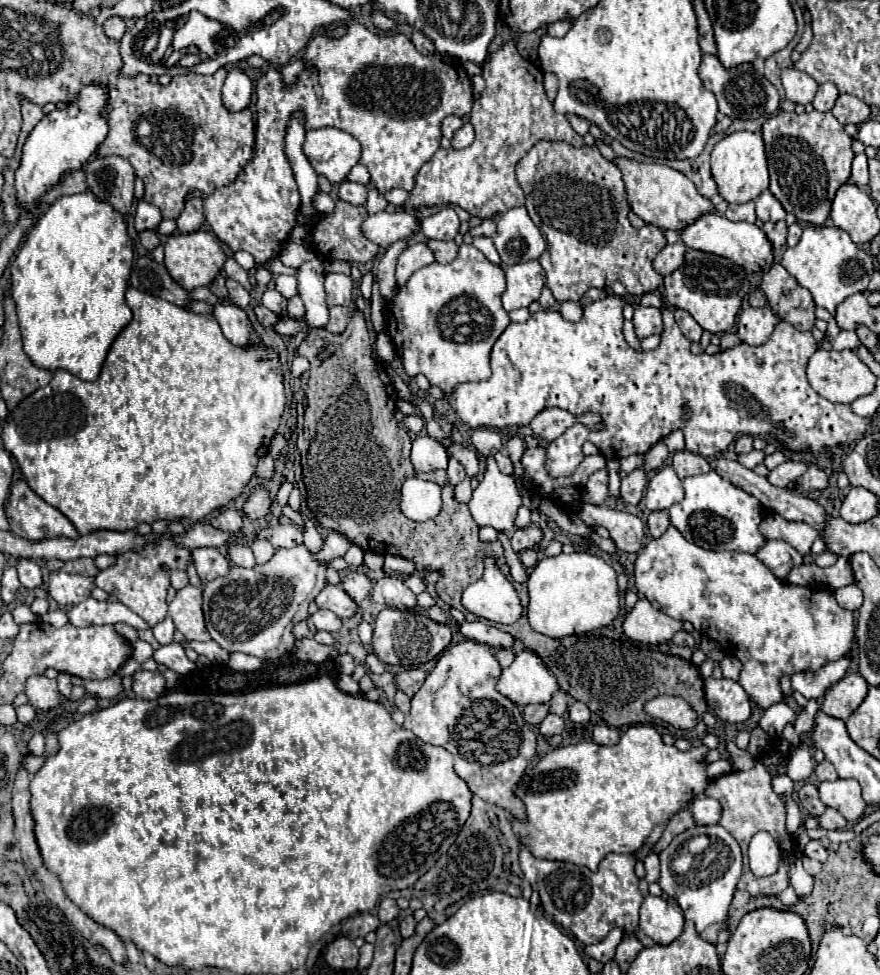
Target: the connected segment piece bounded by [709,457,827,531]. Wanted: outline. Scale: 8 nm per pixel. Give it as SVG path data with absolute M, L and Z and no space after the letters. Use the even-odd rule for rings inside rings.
M719 457L719 459L713 459L709 465L711 465L711 469L713 469L713 471L717 471L723 479L731 481L733 485L741 487L741 489L743 489L743 491L747 491L749 495L757 497L757 499L759 499L759 503L761 503L765 509L769 509L769 511L773 511L773 513L777 513L777 515L785 517L787 521L803 521L803 523L809 523L811 527L815 527L815 529L819 529L819 531L821 531L827 511L825 511L817 501L813 501L813 499L809 499L809 497L799 497L799 495L791 493L789 489L775 487L775 485L771 485L765 477L759 477L759 475L757 475L757 473L753 473L751 469L745 469L743 465L739 465L737 461L731 461L731 459Z

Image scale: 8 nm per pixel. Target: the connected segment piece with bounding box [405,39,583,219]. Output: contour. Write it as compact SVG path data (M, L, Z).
M515 39L503 45L499 51L495 51L491 59L483 65L483 79L487 87L481 93L481 97L473 103L473 109L469 113L469 121L475 127L475 141L465 149L439 149L417 173L415 187L413 191L409 191L409 203L405 205L405 209L415 211L433 205L459 205L469 215L477 215L481 219L503 215L511 207L519 207L525 203L525 195L515 181L515 165L537 141L561 139L575 147L583 145L583 137L573 131L567 117L555 113L553 103L547 99L543 89L543 71L539 67L533 67L531 61L523 59L517 53Z

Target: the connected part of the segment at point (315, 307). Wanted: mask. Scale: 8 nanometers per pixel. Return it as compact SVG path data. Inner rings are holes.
M319 261L313 263L305 263L297 269L297 281L299 281L299 297L305 303L307 309L307 323L313 329L321 329L327 323L327 305L325 305L325 289L323 289L323 281L325 281L325 271L323 265L319 265Z

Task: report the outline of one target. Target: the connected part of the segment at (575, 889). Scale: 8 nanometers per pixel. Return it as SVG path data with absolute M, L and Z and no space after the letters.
M521 845L519 851L523 875L539 893L545 913L549 913L565 931L571 931L573 937L583 945L603 941L613 927L619 927L623 933L635 933L639 925L639 909L643 903L639 893L639 879L633 871L635 861L635 855L609 853L601 861L599 871L593 873L587 867L573 863L539 859L525 845Z

